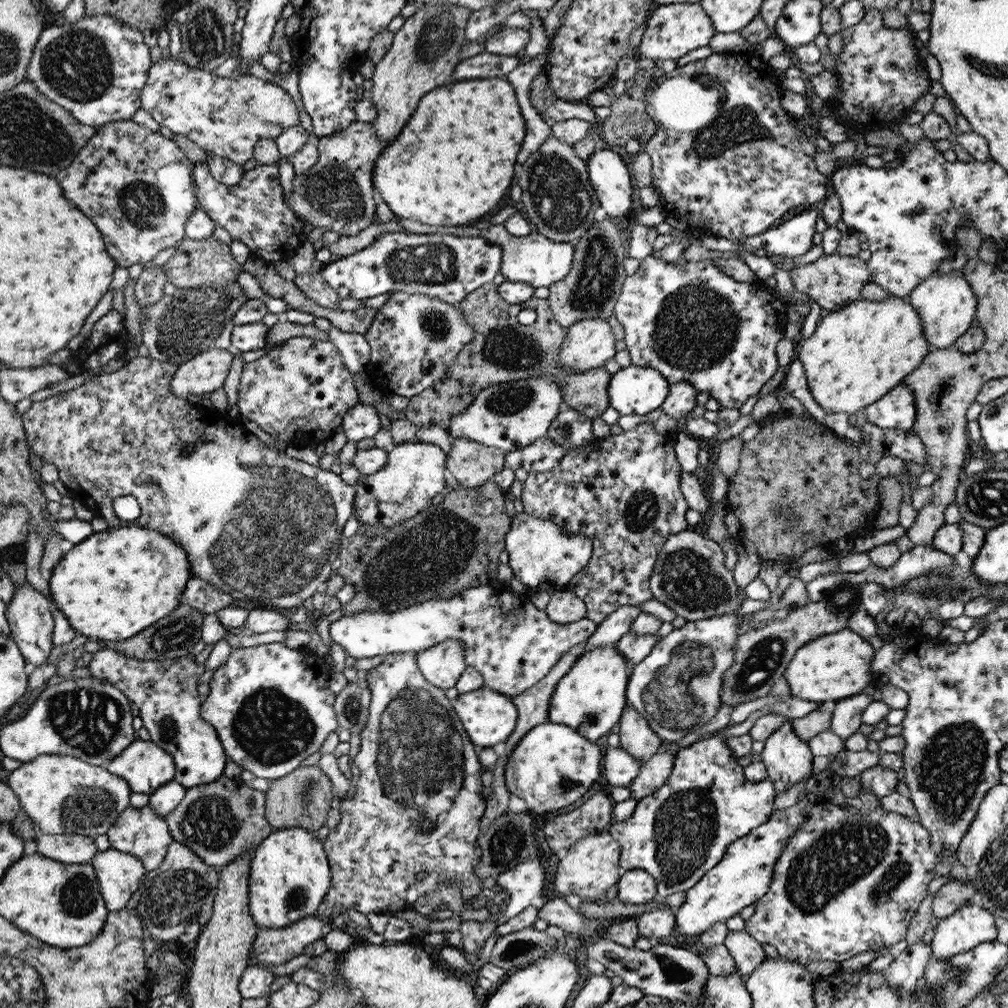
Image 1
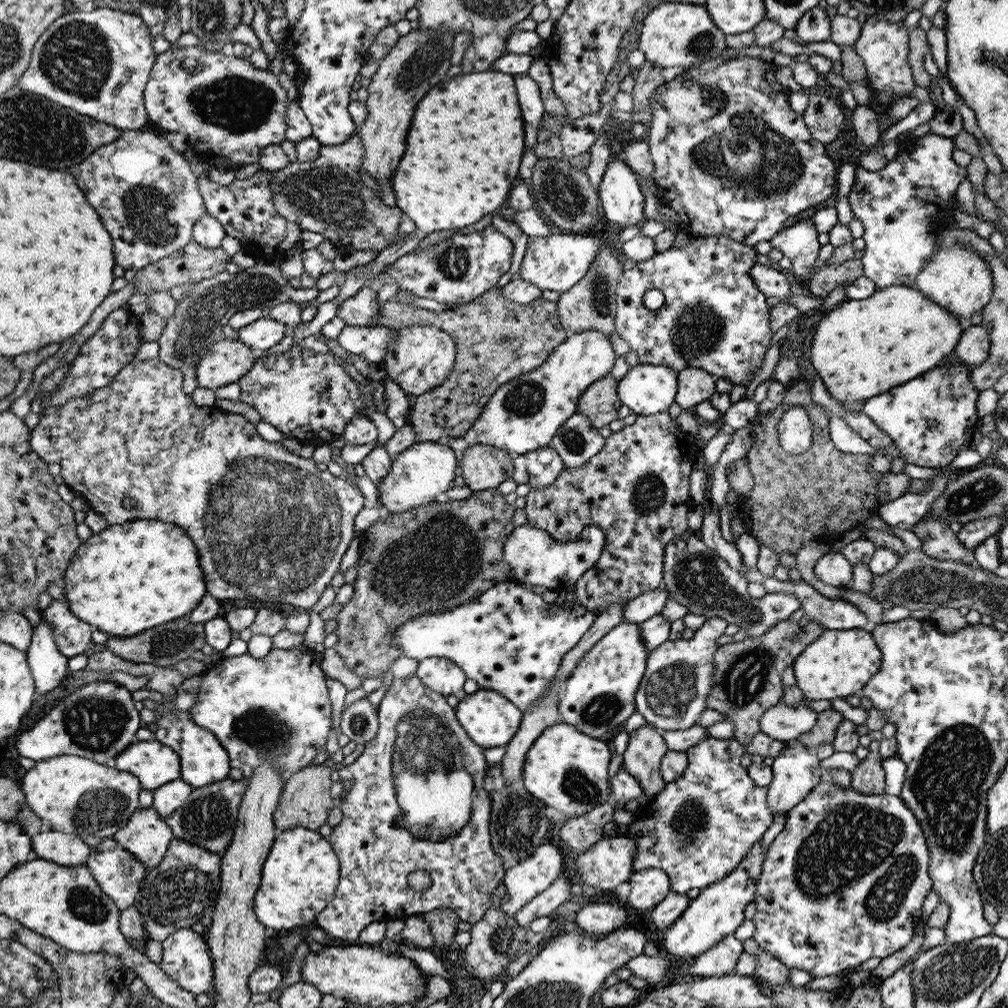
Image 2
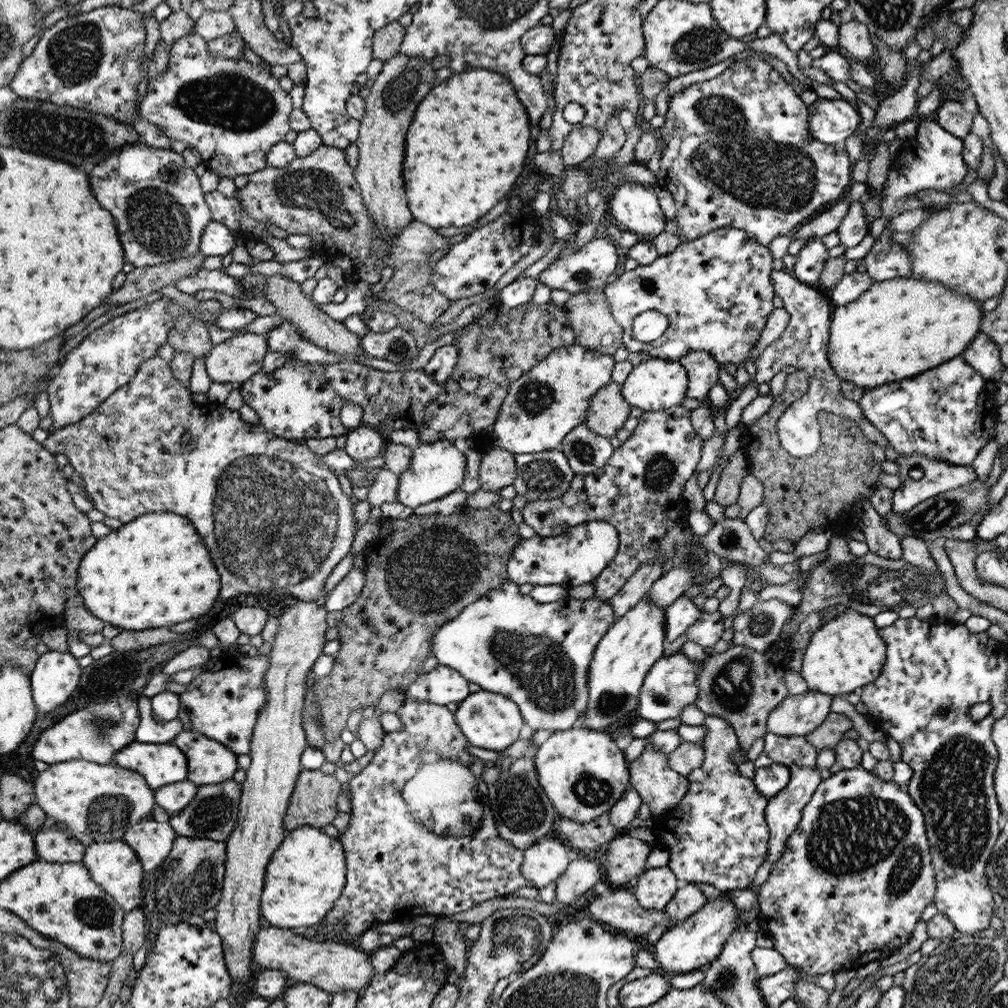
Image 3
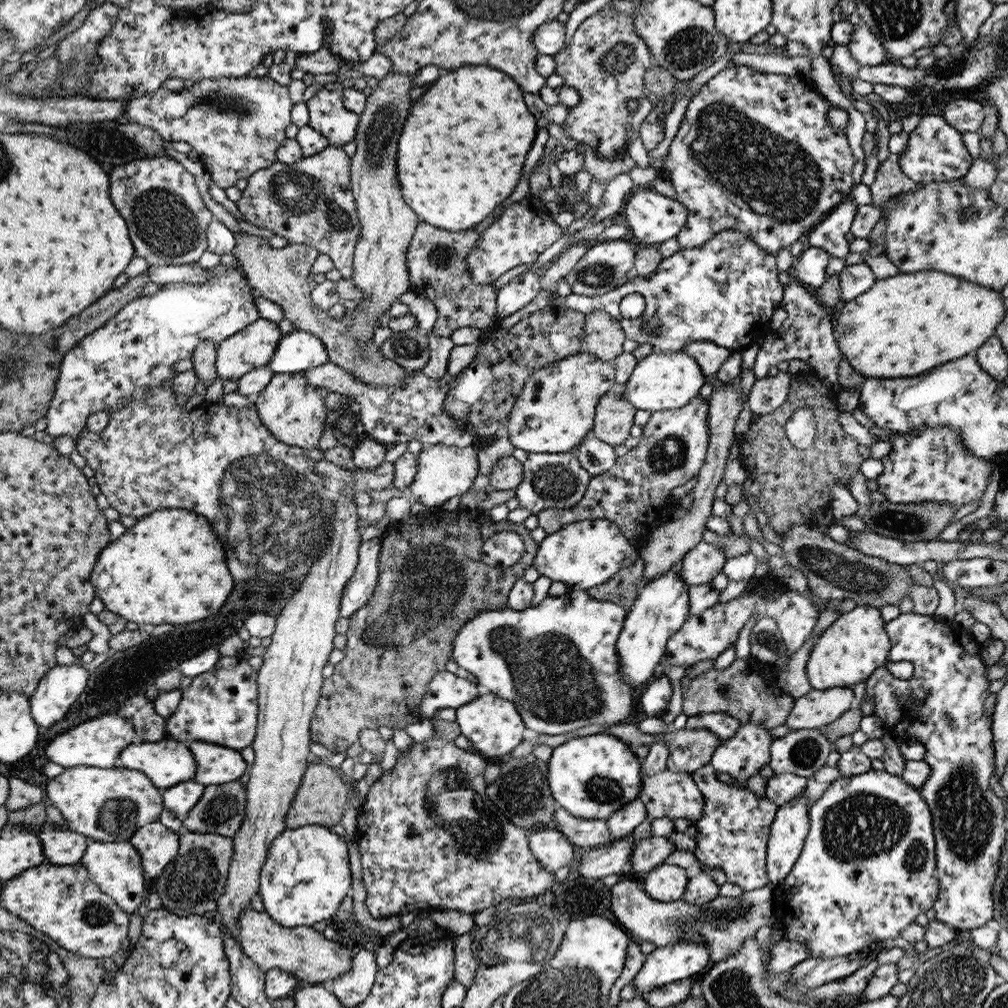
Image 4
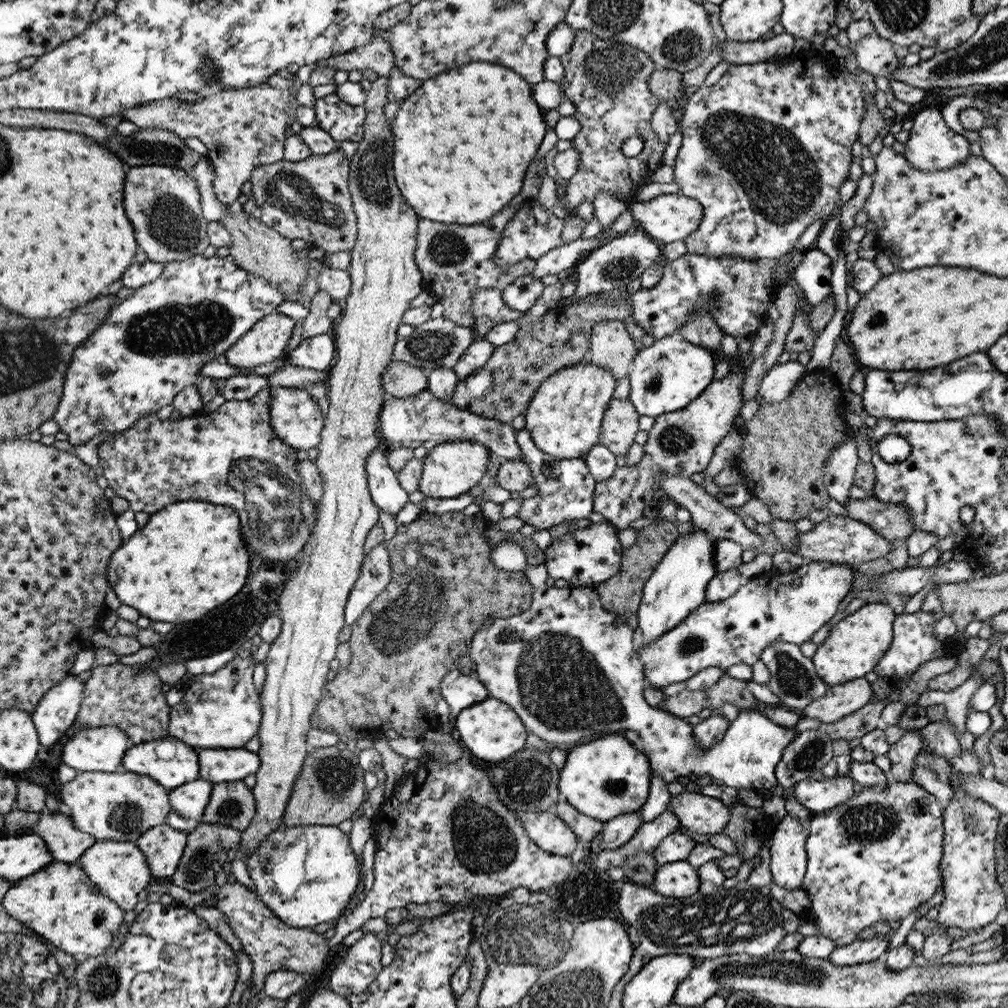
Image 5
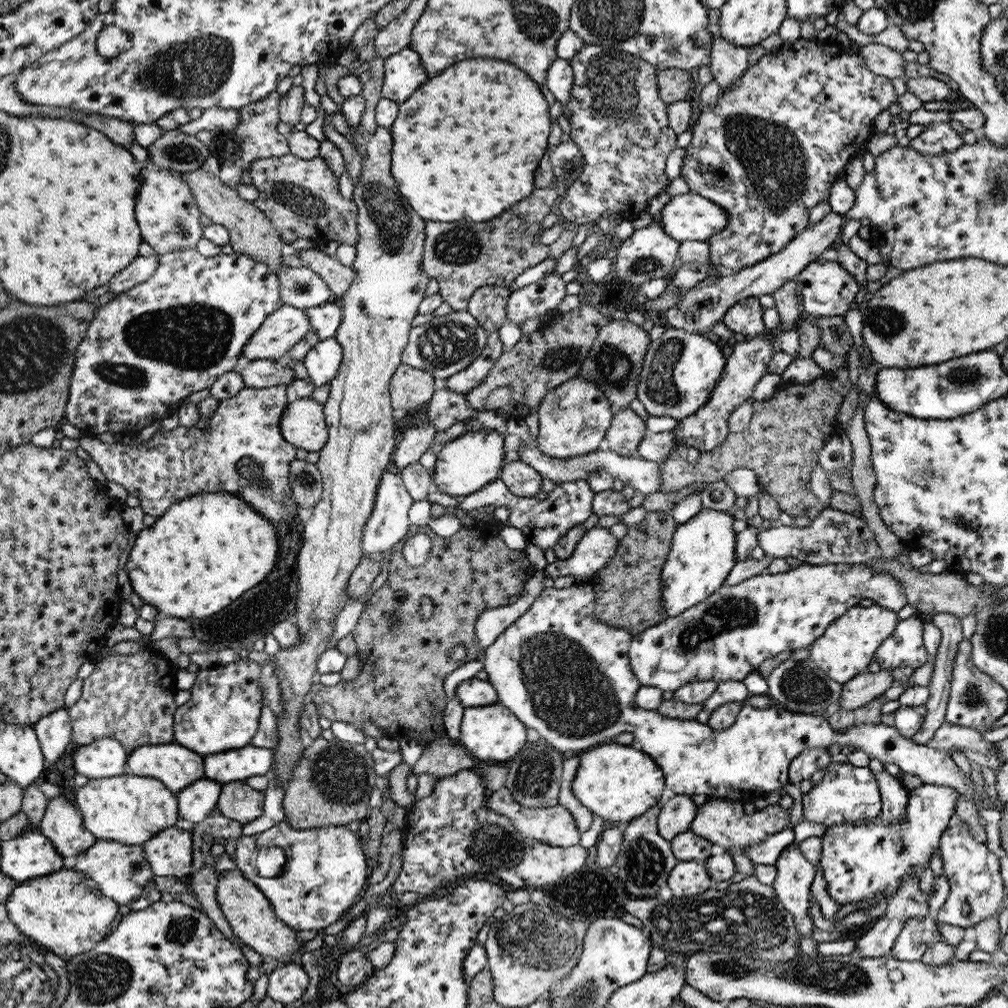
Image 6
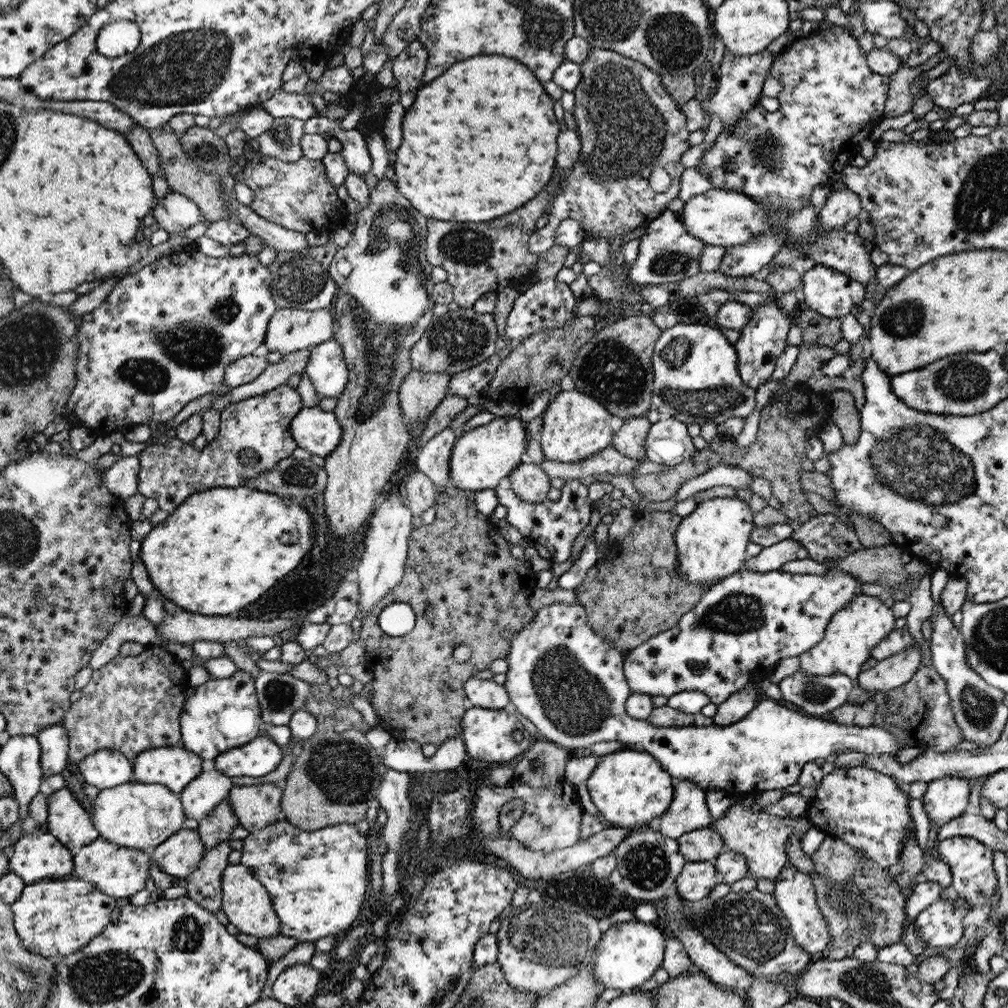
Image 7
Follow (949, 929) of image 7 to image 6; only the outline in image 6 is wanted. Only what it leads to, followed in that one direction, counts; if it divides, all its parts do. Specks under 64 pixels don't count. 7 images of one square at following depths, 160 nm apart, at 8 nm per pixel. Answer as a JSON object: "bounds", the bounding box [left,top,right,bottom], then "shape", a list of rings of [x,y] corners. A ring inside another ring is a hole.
{"bounds":[889,914,941,962],"shape":[[[933,914],[910,918],[891,948],[889,956],[906,962],[920,961],[925,950],[941,940],[938,922]]]}

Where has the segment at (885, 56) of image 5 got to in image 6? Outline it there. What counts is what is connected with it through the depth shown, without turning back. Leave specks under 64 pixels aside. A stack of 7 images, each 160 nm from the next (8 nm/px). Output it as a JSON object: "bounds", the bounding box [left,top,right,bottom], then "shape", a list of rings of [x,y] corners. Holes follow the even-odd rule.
{"bounds":[861,43,904,80],"shape":[[[870,43],[861,48],[861,57],[866,66],[878,76],[885,76],[890,80],[904,76],[904,59],[902,53],[892,48]]]}

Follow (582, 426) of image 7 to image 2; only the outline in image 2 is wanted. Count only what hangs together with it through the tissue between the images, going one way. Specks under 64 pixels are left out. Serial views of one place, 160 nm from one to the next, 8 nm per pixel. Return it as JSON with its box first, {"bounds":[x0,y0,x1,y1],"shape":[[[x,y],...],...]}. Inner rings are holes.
{"bounds":[472,329,614,455],"shape":[[[598,329],[579,332],[556,347],[540,368],[510,380],[496,390],[472,428],[478,443],[513,455],[550,446],[558,429],[578,411],[579,396],[613,367],[614,348]]]}

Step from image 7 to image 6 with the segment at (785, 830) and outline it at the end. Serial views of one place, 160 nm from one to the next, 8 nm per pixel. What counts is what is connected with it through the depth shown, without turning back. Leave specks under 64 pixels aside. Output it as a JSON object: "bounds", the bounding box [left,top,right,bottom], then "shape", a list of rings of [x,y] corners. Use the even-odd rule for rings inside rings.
{"bounds":[689,799,791,853],"shape":[[[710,799],[697,808],[689,830],[706,840],[711,840],[713,844],[719,844],[725,852],[742,853],[741,849],[756,846],[775,832],[789,828],[790,818],[791,809],[782,808],[779,804],[768,805],[762,810],[756,810],[752,815],[746,815],[743,804],[738,800]]]}

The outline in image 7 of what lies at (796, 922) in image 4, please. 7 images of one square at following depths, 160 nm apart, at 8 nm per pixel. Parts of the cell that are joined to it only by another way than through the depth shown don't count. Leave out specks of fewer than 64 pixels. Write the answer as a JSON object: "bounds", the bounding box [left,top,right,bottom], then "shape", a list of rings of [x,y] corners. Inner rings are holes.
{"bounds":[921,776,971,828],"shape":[[[952,776],[928,783],[928,790],[921,801],[930,818],[930,826],[940,828],[964,813],[968,806],[971,787],[971,780]]]}

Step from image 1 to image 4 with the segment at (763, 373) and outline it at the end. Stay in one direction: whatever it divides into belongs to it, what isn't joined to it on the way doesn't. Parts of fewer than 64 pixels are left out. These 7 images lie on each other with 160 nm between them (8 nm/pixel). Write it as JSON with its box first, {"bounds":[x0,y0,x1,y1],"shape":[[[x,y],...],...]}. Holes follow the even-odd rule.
{"bounds":[550,230,784,352],"shape":[[[724,230],[718,236],[712,236],[704,246],[698,248],[682,248],[678,253],[662,260],[654,275],[649,277],[635,276],[614,291],[603,295],[584,296],[570,294],[564,298],[553,296],[550,298],[550,307],[568,308],[584,315],[592,312],[606,312],[622,322],[623,331],[628,340],[636,340],[639,344],[650,344],[653,350],[676,352],[683,350],[688,344],[697,340],[715,342],[718,346],[732,350],[742,350],[761,340],[764,332],[770,332],[770,322],[773,313],[783,301],[784,286],[777,275],[777,255],[768,254],[758,244],[754,244],[744,232],[738,230]],[[628,294],[640,294],[646,301],[646,310],[639,318],[623,318],[620,312],[620,303]],[[650,321],[659,324],[657,332],[645,332],[643,326]]]}

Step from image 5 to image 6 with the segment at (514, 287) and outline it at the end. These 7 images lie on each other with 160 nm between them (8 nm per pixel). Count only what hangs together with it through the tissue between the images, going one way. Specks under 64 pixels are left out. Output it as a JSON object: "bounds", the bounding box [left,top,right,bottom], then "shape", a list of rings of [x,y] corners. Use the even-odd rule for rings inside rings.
{"bounds":[506,274,566,324],"shape":[[[558,274],[546,276],[542,280],[517,288],[509,294],[506,316],[510,323],[520,324],[526,319],[540,317],[543,320],[566,296],[566,283]]]}

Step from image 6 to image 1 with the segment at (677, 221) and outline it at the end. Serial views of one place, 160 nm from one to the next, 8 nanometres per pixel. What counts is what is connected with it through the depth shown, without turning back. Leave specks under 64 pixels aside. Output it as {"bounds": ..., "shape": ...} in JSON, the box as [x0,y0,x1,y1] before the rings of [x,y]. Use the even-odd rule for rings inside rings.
{"bounds":[586,149,635,217],"shape":[[[617,149],[595,150],[586,161],[590,183],[609,217],[628,216],[635,186]]]}

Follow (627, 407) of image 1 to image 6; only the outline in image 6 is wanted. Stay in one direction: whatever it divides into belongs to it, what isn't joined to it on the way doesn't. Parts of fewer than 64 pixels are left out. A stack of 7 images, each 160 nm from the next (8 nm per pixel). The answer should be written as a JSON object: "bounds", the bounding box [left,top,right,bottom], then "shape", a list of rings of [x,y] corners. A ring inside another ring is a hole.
{"bounds":[637,325,726,420],"shape":[[[667,325],[662,336],[651,342],[644,355],[637,399],[651,416],[680,420],[693,415],[710,400],[711,392],[726,370],[722,345],[713,335],[692,334]]]}

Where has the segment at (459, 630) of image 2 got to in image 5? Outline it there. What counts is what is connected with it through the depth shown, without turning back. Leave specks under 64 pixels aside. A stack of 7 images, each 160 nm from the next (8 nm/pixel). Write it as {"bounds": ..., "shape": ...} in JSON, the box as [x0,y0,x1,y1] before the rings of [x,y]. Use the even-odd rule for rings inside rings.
{"bounds":[470,563,800,797],"shape":[[[544,563],[539,564],[538,566],[527,565],[524,573],[533,589],[531,606],[528,607],[522,614],[494,619],[493,623],[489,627],[480,627],[471,638],[472,648],[470,651],[470,659],[472,666],[474,667],[476,678],[482,681],[484,686],[487,686],[488,693],[491,694],[490,697],[509,704],[518,716],[522,718],[522,722],[527,726],[529,733],[536,734],[536,736],[539,736],[542,740],[549,742],[546,743],[546,748],[548,748],[552,743],[566,743],[570,744],[569,746],[572,747],[574,745],[586,744],[587,742],[606,735],[613,735],[614,733],[623,734],[624,732],[633,731],[639,738],[639,742],[637,744],[641,746],[642,751],[646,751],[648,753],[648,758],[651,758],[653,762],[652,767],[658,774],[660,774],[660,778],[666,786],[668,786],[671,782],[685,784],[685,780],[687,780],[691,772],[694,772],[694,774],[698,776],[697,778],[701,778],[701,776],[710,776],[712,779],[711,784],[732,787],[736,790],[756,790],[764,797],[769,796],[770,792],[778,786],[778,779],[776,779],[774,772],[776,764],[778,764],[778,761],[782,756],[784,747],[789,745],[798,735],[800,735],[800,733],[797,734],[793,728],[782,727],[774,723],[759,711],[740,711],[738,717],[736,717],[736,719],[730,723],[730,726],[728,726],[727,732],[722,737],[722,740],[718,744],[715,744],[712,748],[709,748],[709,750],[703,750],[703,748],[695,742],[695,738],[693,737],[694,735],[692,735],[692,732],[695,731],[694,726],[690,723],[687,724],[680,717],[676,717],[668,712],[665,712],[662,708],[652,707],[647,703],[643,693],[646,689],[650,689],[651,685],[647,680],[646,668],[644,668],[642,662],[640,662],[638,650],[634,650],[632,642],[632,633],[634,629],[628,625],[628,622],[621,616],[618,616],[616,613],[608,610],[608,608],[604,608],[604,604],[602,604],[602,601],[600,600],[599,593],[595,591],[593,586],[582,586],[578,588],[570,586],[566,588],[556,588],[555,586],[550,587],[546,583],[549,574]]]}

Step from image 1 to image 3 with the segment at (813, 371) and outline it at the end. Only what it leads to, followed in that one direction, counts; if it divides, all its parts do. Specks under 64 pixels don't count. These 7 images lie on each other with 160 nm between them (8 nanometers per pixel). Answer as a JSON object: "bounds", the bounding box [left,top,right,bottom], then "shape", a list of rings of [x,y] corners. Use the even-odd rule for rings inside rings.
{"bounds":[828,276,982,389],"shape":[[[910,276],[873,282],[856,301],[834,309],[829,324],[828,362],[836,376],[853,382],[857,387],[870,389],[901,381],[961,356],[973,336],[980,332],[982,318],[982,304],[933,280],[924,282]]]}

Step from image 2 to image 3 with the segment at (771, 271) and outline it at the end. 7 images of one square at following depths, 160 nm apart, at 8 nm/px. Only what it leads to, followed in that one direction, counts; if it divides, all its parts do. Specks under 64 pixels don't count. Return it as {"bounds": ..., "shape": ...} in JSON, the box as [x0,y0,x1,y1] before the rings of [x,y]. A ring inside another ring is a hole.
{"bounds":[754,269,865,458],"shape":[[[774,269],[771,272],[772,286],[775,290],[775,295],[782,298],[784,309],[788,312],[789,323],[786,330],[777,338],[772,344],[769,344],[760,357],[756,361],[756,375],[754,380],[757,382],[769,381],[777,372],[783,370],[787,366],[795,366],[797,369],[802,369],[809,376],[809,389],[803,394],[798,402],[790,405],[777,420],[777,437],[781,448],[788,453],[788,455],[796,458],[806,458],[817,454],[821,446],[820,442],[820,425],[816,416],[820,410],[826,410],[839,414],[840,416],[856,422],[865,418],[860,405],[856,401],[846,398],[841,391],[841,378],[835,375],[835,370],[830,366],[827,357],[827,346],[829,339],[829,324],[832,321],[832,304],[828,300],[828,296],[815,289],[807,283],[800,282],[791,272],[779,271]]]}

